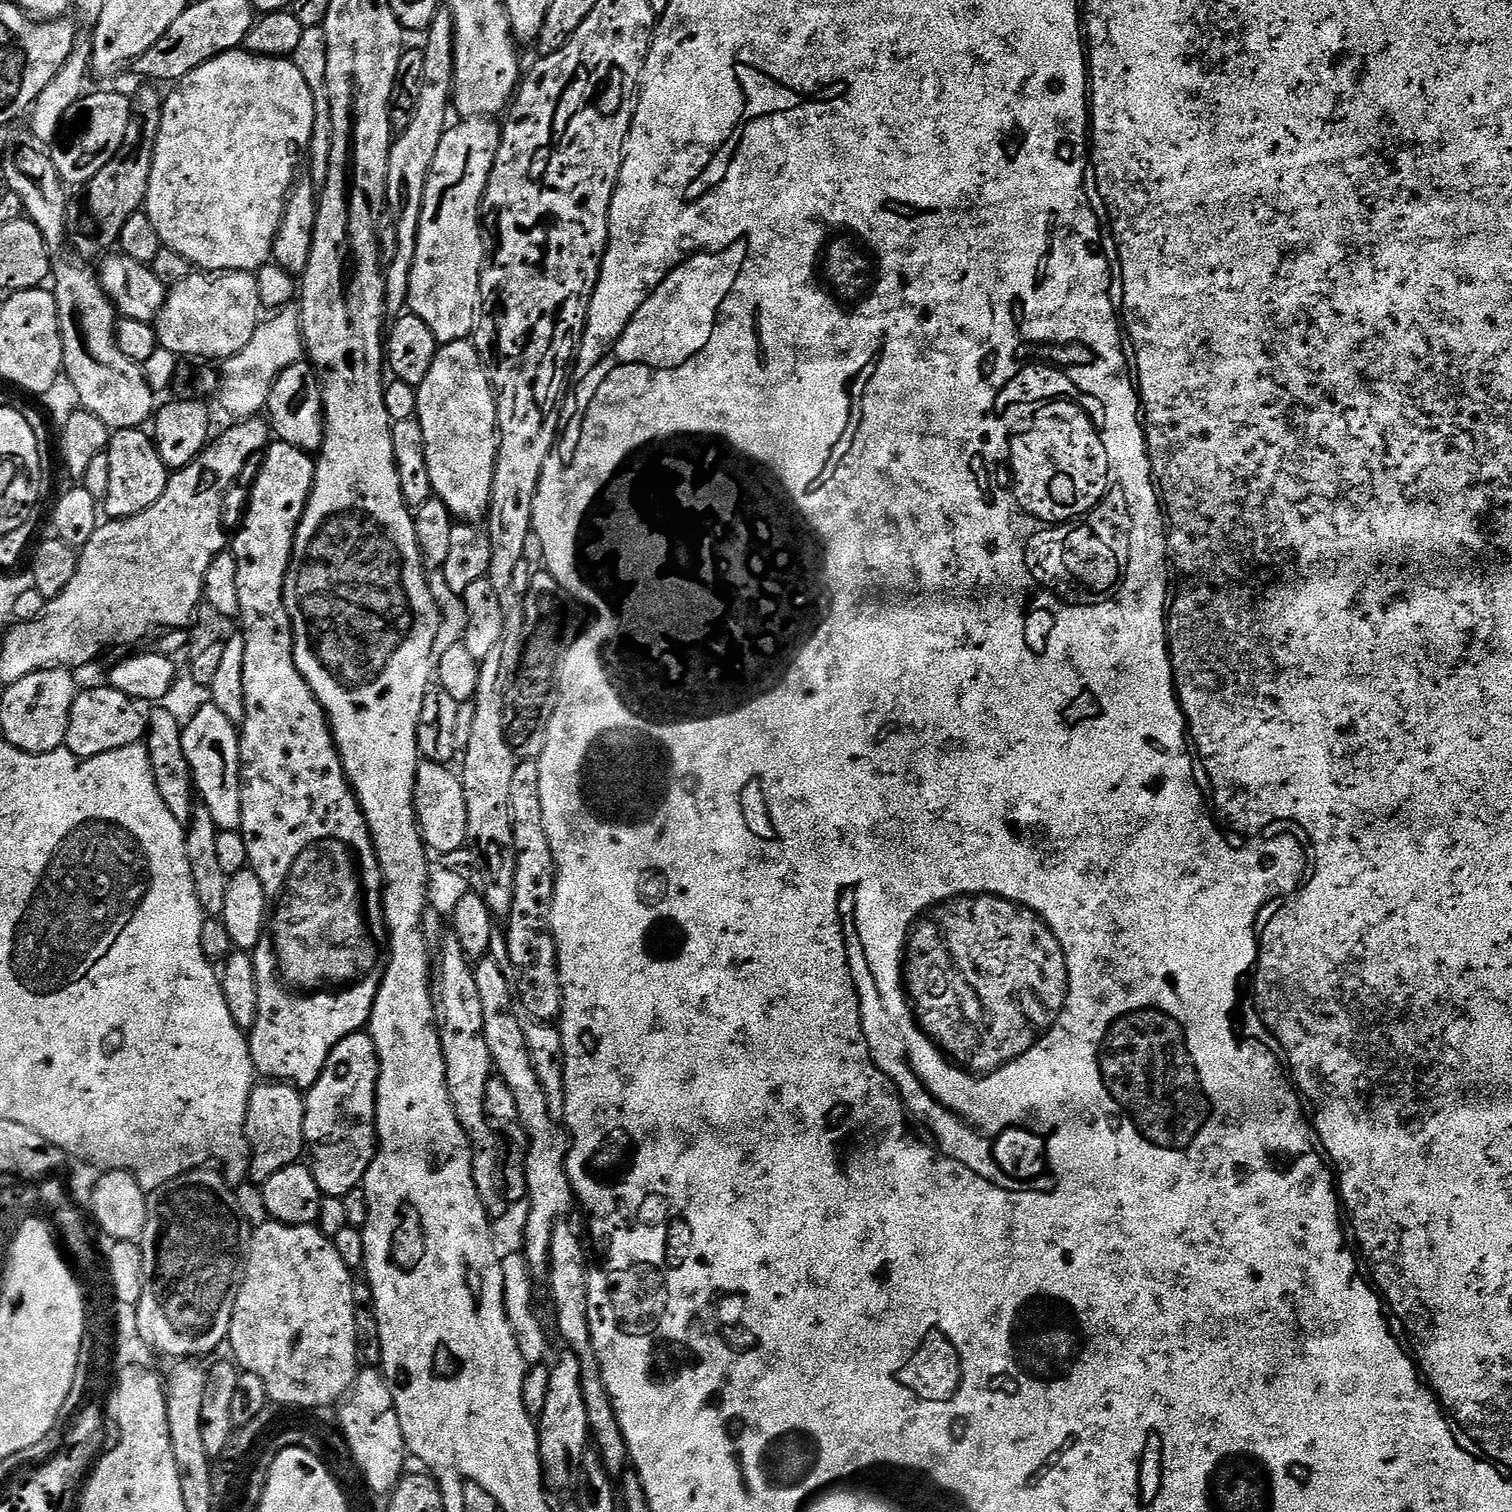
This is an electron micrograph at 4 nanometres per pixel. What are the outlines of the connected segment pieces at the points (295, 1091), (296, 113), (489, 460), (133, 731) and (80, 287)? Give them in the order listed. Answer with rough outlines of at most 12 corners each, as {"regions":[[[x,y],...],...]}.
{"regions":[[[259,1083],[248,1103],[249,1179],[304,1152],[305,1097]],[[224,52],[167,93],[146,211],[255,273],[312,146],[288,58]],[[471,339],[416,389],[432,491],[464,522],[492,502],[497,393]],[[107,686],[77,691],[64,743],[81,760],[141,743],[146,712]],[[49,141],[3,153],[7,191],[54,256],[63,375],[109,430],[158,396],[118,343],[118,311],[69,247]]]}

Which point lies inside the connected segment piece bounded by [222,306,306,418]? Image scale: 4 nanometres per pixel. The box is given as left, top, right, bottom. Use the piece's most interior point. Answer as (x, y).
(247, 377)

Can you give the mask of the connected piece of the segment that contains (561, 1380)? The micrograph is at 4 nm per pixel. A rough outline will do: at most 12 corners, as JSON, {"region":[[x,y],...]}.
{"region":[[561,1352],[538,1418],[549,1489],[581,1479],[590,1444],[582,1366]]}

